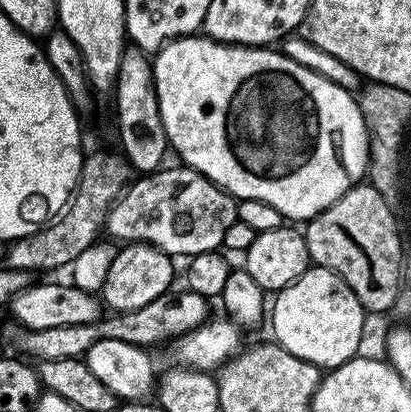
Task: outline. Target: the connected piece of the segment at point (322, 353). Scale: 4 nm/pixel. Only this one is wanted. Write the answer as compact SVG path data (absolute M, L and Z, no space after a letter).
M313 266L287 288L276 291L271 302L273 334L277 345L291 356L322 368L341 366L358 353L361 333L365 330L367 312L359 304L355 292L335 272Z

